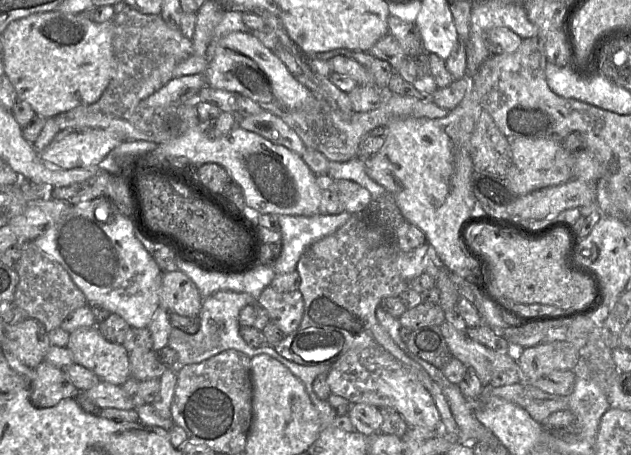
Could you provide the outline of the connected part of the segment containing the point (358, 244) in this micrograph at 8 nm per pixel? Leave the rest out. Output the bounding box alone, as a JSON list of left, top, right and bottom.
[274,201,460,438]

